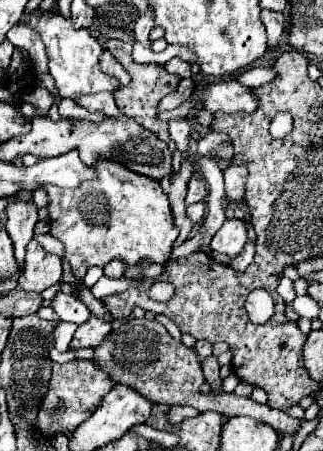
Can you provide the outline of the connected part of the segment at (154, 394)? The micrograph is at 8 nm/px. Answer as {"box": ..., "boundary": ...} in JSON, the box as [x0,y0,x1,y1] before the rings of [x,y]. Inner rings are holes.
{"box":[93,318,301,434],"boundary":[[[133,318],[129,326],[121,326],[119,330],[111,332],[105,342],[101,342],[95,348],[95,360],[93,360],[101,370],[113,370],[109,376],[113,376],[115,382],[131,386],[137,390],[141,396],[145,396],[153,404],[187,404],[197,408],[199,412],[205,410],[215,410],[225,416],[251,416],[255,420],[261,420],[269,426],[273,426],[279,434],[295,434],[297,428],[301,426],[301,420],[287,416],[281,410],[273,410],[265,404],[257,404],[251,398],[241,398],[235,394],[203,394],[199,392],[203,380],[201,372],[201,362],[195,350],[183,346],[183,342],[175,342],[165,326],[161,326],[157,320],[137,320]]]}

